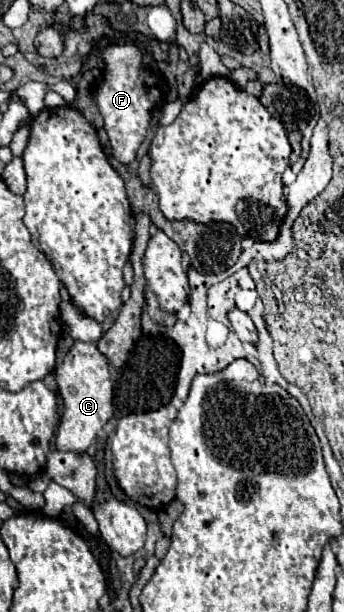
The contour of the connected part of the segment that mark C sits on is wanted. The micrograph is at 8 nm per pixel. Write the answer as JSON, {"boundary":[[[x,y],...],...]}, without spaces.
{"boundary":[[[74,342],[54,376],[64,402],[64,412],[56,432],[56,450],[86,452],[98,432],[112,418],[112,374],[108,358],[92,342]]]}

